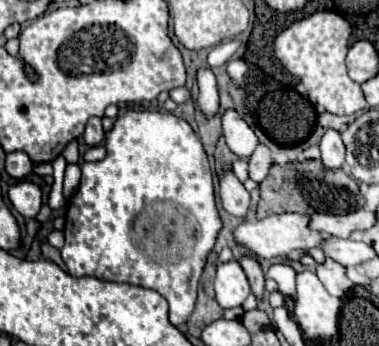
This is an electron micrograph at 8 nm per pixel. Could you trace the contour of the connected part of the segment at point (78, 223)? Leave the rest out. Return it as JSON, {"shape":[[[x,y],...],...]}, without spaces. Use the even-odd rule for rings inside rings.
{"shape":[[[129,110],[117,116],[113,128],[105,134],[105,150],[107,156],[103,160],[85,162],[81,166],[81,184],[67,200],[63,262],[75,278],[111,278],[113,282],[139,284],[159,292],[169,302],[169,320],[179,326],[189,320],[195,308],[197,286],[221,230],[207,152],[187,120],[159,110]],[[157,200],[179,202],[191,210],[199,222],[199,240],[193,254],[175,264],[153,262],[147,254],[139,252],[129,238],[131,220],[145,204]]]}

